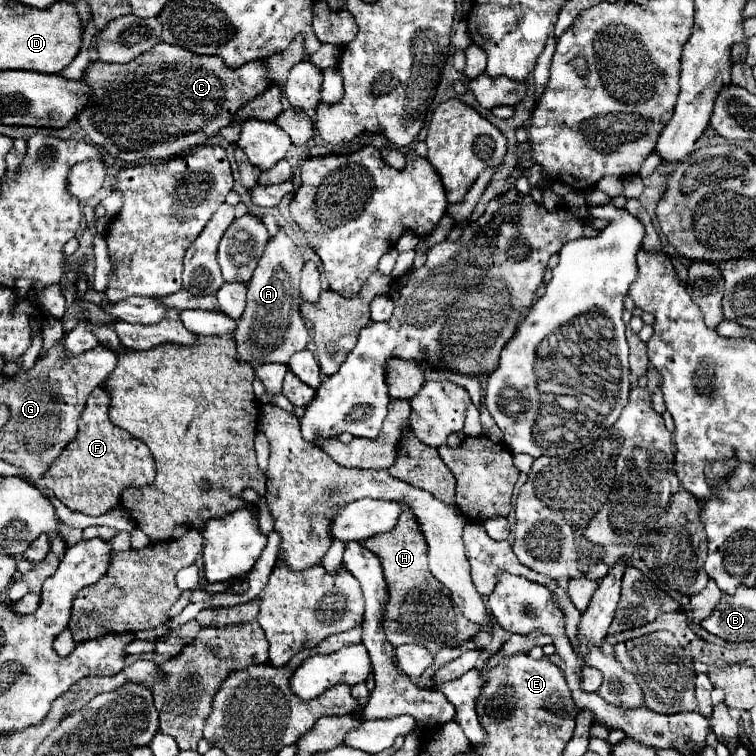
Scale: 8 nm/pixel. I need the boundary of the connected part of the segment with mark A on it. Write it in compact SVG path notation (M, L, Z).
M280 227L278 233L268 241L254 271L254 277L248 283L248 303L240 319L240 327L236 329L236 349L242 361L250 365L258 363L288 365L290 357L294 355L294 343L308 343L310 335L300 317L294 317L294 321L292 319L282 321L282 313L296 313L300 307L298 279L302 265L304 261L300 247Z

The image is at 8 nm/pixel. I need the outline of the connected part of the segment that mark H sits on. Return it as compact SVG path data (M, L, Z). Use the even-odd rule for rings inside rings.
M404 511L398 519L398 525L390 533L370 537L364 541L364 545L370 551L374 551L382 561L384 577L390 591L390 603L384 617L384 631L386 639L394 647L414 643L426 647L432 655L436 655L444 647L460 647L462 643L478 635L478 625L468 621L456 609L452 597L442 591L442 585L434 581L428 569L428 545L412 511Z

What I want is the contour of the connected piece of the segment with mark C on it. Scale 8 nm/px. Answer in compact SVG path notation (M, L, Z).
M158 43L150 51L138 55L128 63L90 63L84 73L84 81L92 87L88 107L78 115L80 127L88 133L94 145L104 147L112 157L134 163L140 159L168 161L180 153L200 147L208 137L216 135L222 127L230 125L236 111L264 93L270 87L268 69L262 61L250 61L238 69L226 67L216 55L196 55L176 45Z

